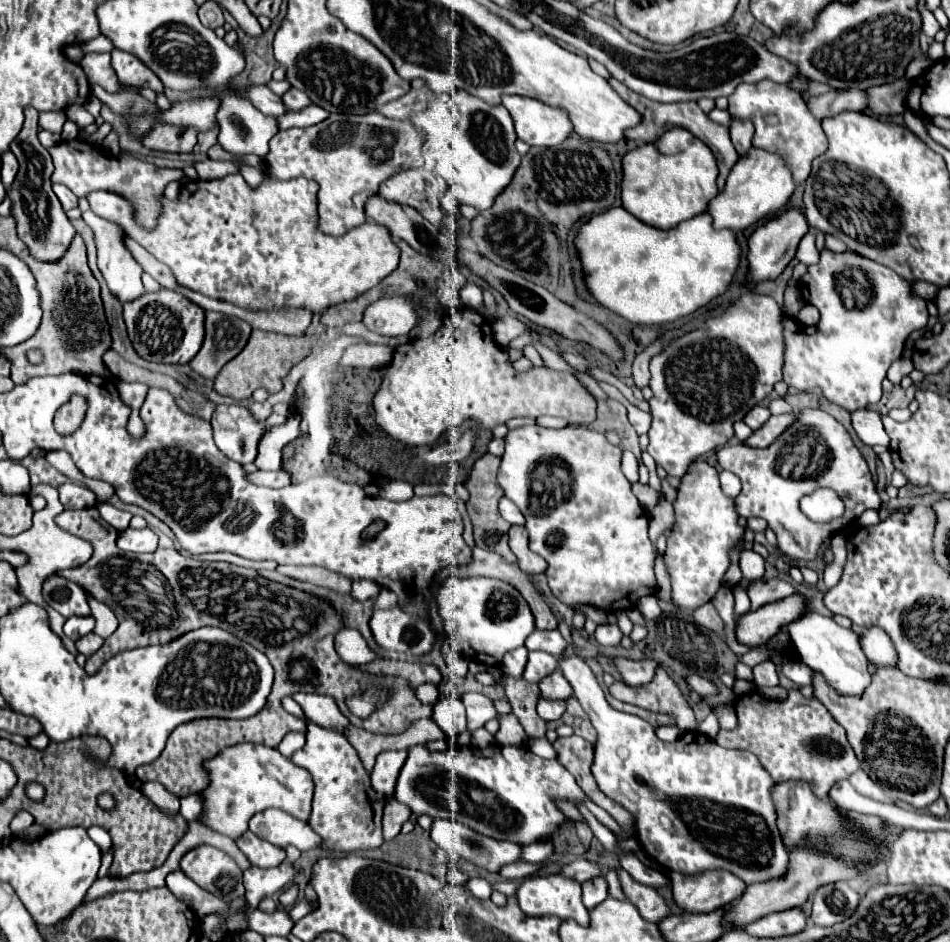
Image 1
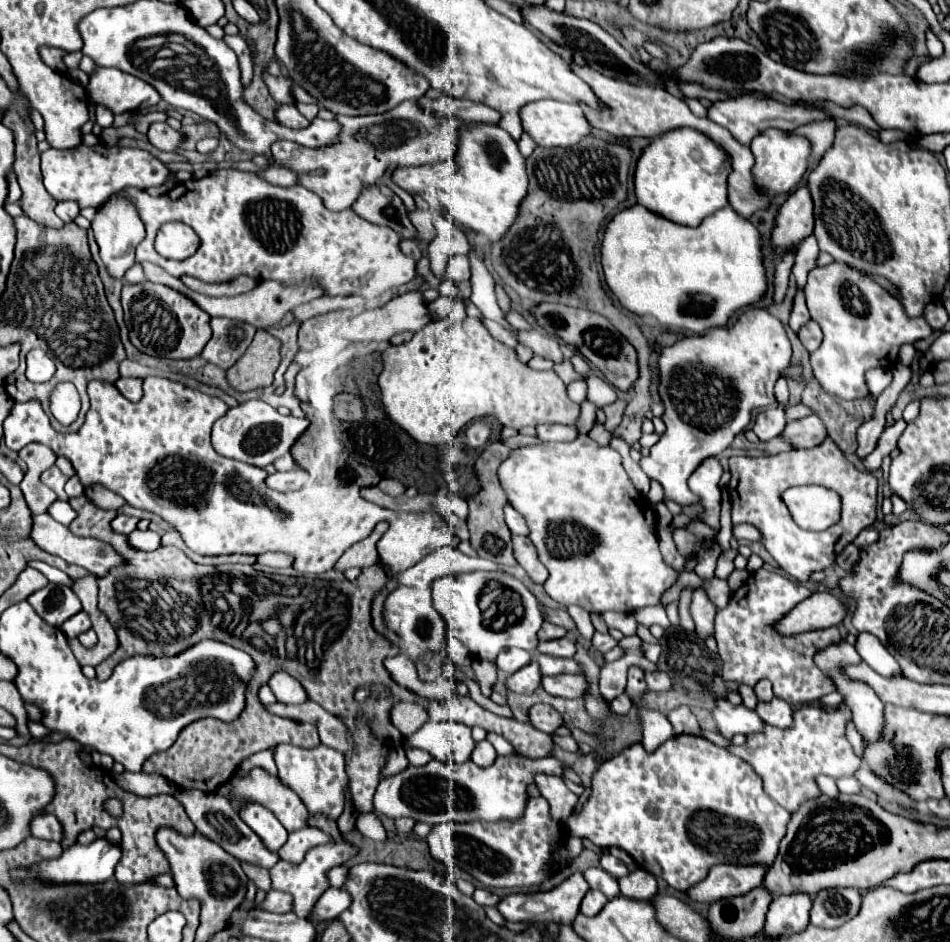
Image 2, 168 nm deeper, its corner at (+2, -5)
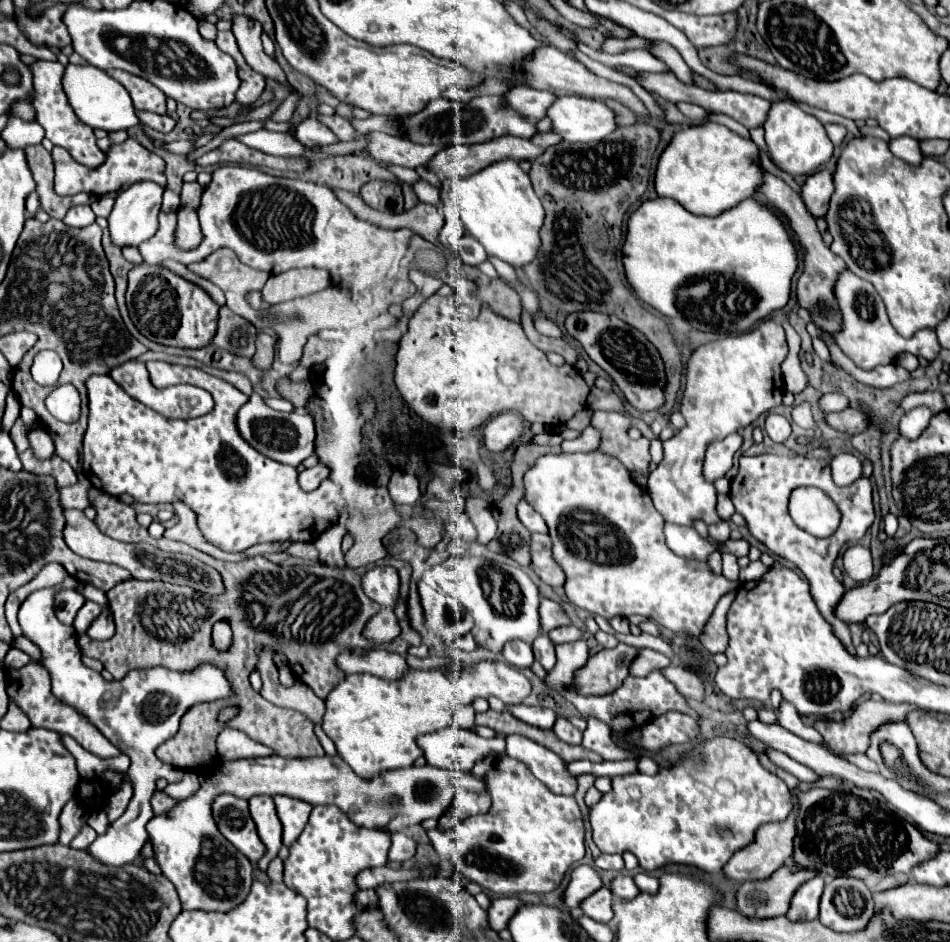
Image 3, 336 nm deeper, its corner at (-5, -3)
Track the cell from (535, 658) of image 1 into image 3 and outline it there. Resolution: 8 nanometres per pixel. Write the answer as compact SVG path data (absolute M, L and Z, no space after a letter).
M480 662L474 668L454 666L446 670L412 670L398 682L368 674L348 674L326 698L322 728L336 744L344 762L364 780L386 770L412 766L422 750L416 744L420 734L446 728L452 708L472 704L476 696L498 696L504 704L520 704L532 690L530 680L506 662Z

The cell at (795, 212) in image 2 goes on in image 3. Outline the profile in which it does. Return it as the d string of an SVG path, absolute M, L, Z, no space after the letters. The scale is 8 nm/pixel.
M818 170L808 176L806 184L802 186L802 200L814 218L822 218L826 214L832 192L832 174L828 170Z

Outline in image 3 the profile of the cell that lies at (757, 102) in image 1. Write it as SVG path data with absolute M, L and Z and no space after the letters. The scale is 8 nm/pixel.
M824 124L824 128L826 128L828 138L832 140L832 144L834 144L834 146L842 146L848 130L846 130L842 124Z

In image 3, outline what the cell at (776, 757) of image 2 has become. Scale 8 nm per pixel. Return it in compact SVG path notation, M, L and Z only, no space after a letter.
M858 700L856 708L852 708L850 716L846 716L840 722L828 720L828 718L820 718L814 722L814 728L822 734L822 746L832 752L838 758L844 758L848 754L856 754L856 752L866 752L868 748L868 736L884 722L892 722L892 720L906 720L906 714L912 710L912 706L908 704L886 704L886 702L874 702L874 700Z

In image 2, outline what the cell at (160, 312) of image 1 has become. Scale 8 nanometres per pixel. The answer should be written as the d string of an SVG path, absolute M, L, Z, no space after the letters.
M125 284L121 290L121 304L129 328L129 338L135 344L135 348L143 354L157 358L187 360L199 356L211 338L209 314L201 310L193 300L179 294L177 290L171 290L165 284Z

